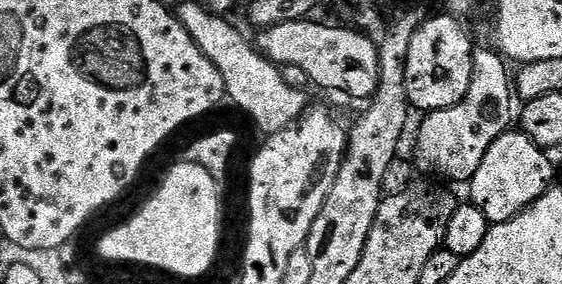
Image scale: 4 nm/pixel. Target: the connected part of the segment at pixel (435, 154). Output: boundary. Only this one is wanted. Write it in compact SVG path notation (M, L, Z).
M493 49L473 51L472 68L470 76L470 85L466 90L466 94L458 104L448 109L429 111L418 130L416 142L414 144L414 156L412 162L415 169L424 176L433 176L437 179L446 178L452 182L471 183L471 180L477 172L478 167L482 164L482 158L490 148L490 144L498 138L498 136L509 131L511 120L514 120L514 110L512 114L512 82L510 74L507 74L508 68L505 59Z

